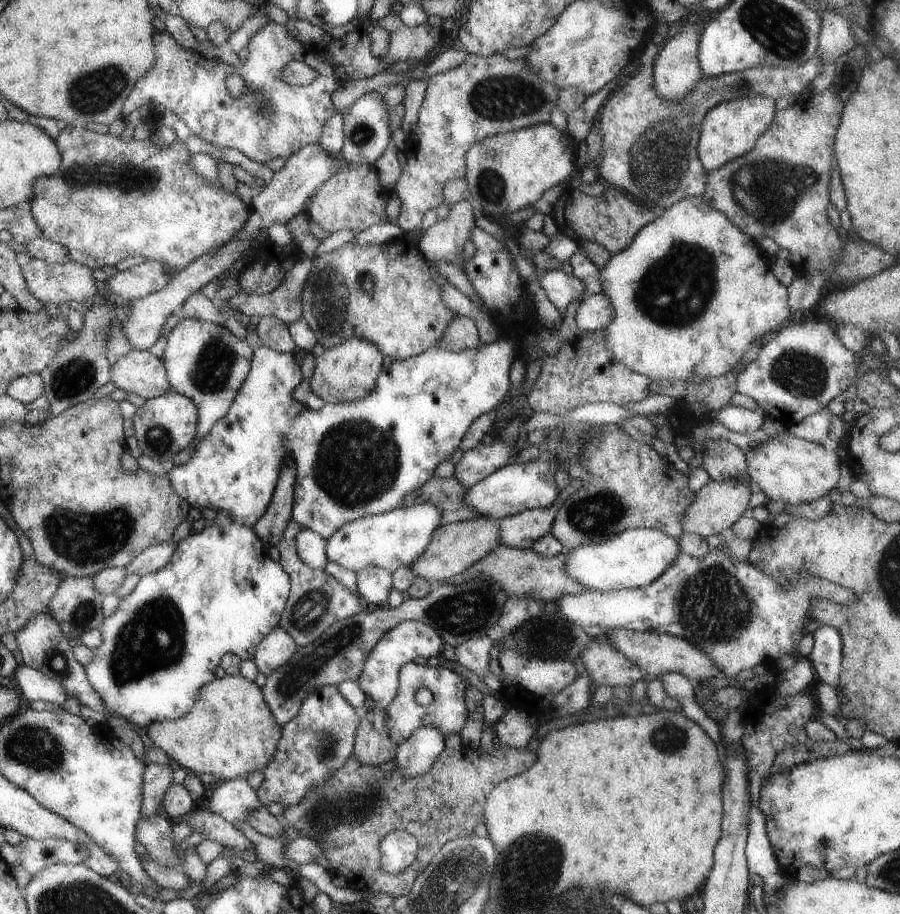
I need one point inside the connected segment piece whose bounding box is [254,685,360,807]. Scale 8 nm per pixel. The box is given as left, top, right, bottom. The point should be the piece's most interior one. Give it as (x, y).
(319, 738)

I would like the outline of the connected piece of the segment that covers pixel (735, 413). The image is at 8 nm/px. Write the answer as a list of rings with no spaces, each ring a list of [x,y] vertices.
[[[734,405],[723,406],[713,418],[730,432],[737,434],[753,434],[763,423],[764,415],[757,410],[749,410]]]

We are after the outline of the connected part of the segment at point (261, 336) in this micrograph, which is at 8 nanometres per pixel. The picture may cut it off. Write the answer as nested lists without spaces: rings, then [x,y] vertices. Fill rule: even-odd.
[[[272,316],[259,317],[255,332],[259,344],[263,347],[271,348],[271,350],[280,353],[296,352],[296,346],[287,332],[287,324]]]

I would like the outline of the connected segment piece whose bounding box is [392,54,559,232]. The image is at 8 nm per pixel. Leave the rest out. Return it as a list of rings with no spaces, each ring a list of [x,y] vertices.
[[[468,54],[465,62],[459,66],[429,76],[425,81],[426,90],[416,116],[415,128],[406,135],[405,148],[402,150],[407,162],[401,167],[399,178],[392,188],[403,207],[395,218],[403,232],[419,229],[423,214],[441,204],[447,180],[464,178],[464,154],[469,148],[488,136],[549,123],[550,111],[556,106],[555,98],[559,94],[559,88],[529,72],[529,68],[523,64],[523,58],[509,60],[503,55]]]

